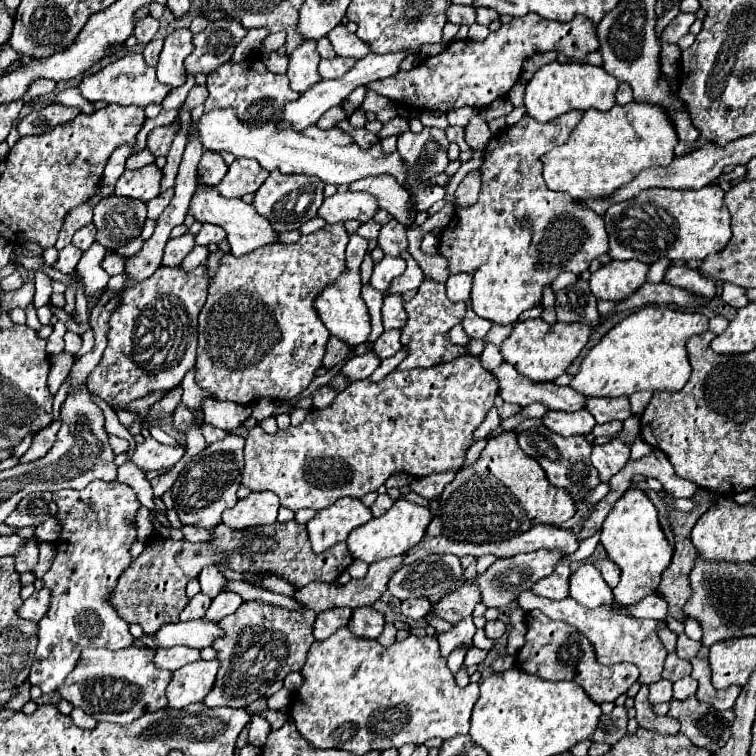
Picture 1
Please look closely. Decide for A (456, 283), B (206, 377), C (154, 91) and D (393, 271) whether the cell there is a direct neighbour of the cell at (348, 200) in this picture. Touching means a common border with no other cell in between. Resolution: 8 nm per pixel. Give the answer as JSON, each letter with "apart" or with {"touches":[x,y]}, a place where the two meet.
{"A":"apart","B":{"touches":[335,223]},"C":"apart","D":"apart"}

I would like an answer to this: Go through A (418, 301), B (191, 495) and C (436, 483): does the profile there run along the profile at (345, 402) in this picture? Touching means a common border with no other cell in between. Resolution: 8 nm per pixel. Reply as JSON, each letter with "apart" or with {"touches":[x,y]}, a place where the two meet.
{"A":{"touches":[430,366]},"B":{"touches":[243,461]},"C":{"touches":[434,473]}}

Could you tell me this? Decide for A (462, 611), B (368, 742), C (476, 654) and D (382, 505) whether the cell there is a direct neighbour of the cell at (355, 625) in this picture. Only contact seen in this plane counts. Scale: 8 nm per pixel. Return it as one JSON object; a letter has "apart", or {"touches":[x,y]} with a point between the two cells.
{"A":"apart","B":{"touches":[359,636]},"C":"apart","D":"apart"}

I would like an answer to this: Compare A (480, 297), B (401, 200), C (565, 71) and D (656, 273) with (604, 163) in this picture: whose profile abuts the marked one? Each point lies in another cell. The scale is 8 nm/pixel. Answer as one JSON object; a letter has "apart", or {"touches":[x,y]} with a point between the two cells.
{"A":{"touches":[542,170]},"B":"apart","C":{"touches":[600,110]},"D":"apart"}

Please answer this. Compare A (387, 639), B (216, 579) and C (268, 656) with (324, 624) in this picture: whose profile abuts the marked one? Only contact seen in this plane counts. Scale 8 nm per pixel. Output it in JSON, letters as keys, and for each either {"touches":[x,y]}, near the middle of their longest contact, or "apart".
{"A":"apart","B":"apart","C":{"touches":[312,627]}}

